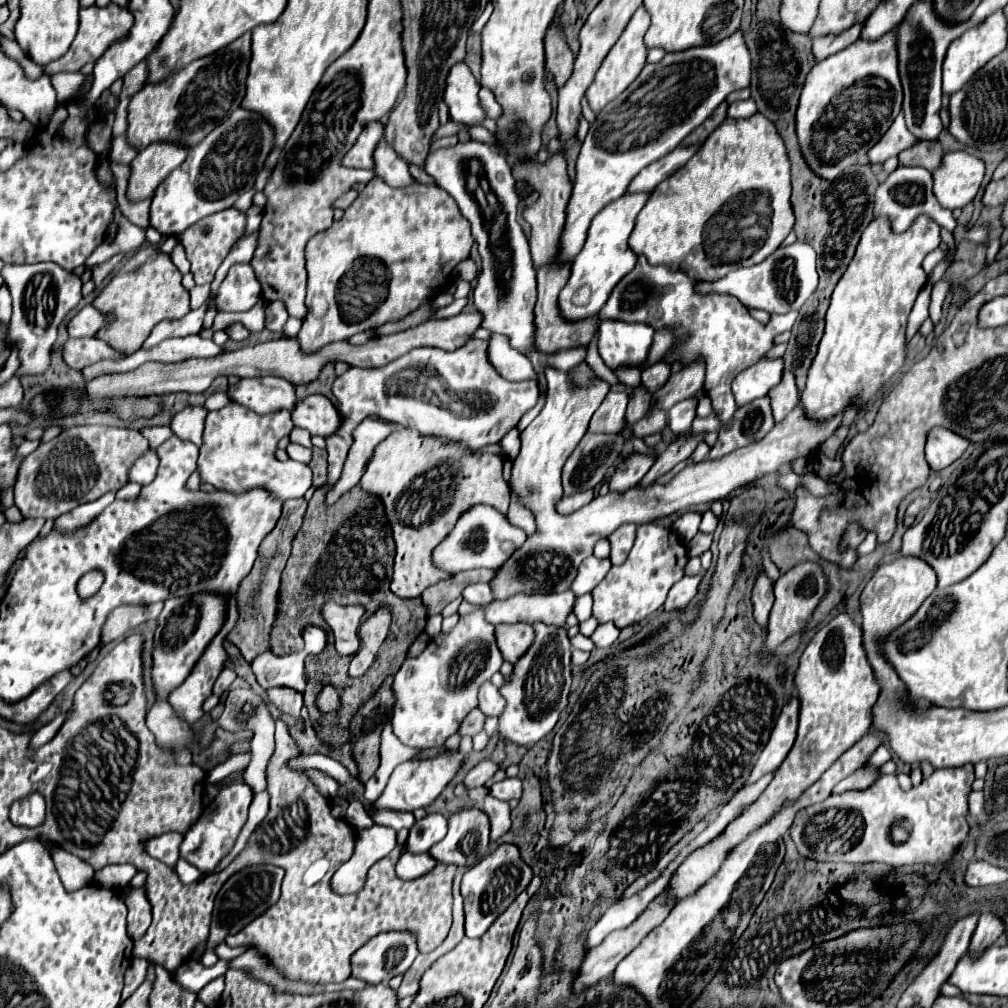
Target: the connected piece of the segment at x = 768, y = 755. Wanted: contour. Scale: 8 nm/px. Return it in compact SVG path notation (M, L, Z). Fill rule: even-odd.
M793 694L793 698L783 706L783 712L779 714L779 718L775 722L771 738L765 744L749 780L745 782L747 786L755 784L761 776L775 772L779 768L779 764L787 758L787 754L795 742L795 736L797 736L797 718L799 718L799 700Z

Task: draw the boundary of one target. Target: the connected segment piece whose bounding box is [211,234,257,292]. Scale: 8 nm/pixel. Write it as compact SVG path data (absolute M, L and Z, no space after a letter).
M253 234L253 238L243 238L237 246L233 246L233 250L229 252L221 266L215 273L213 282L211 283L211 291L216 292L217 286L224 280L229 267L235 262L249 262L253 258L253 250L257 246L257 234Z

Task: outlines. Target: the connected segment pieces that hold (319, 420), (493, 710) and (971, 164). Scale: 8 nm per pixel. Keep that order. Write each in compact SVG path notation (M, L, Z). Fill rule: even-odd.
M313 394L305 400L297 402L297 410L293 410L293 424L299 428L305 428L311 432L311 436L333 436L341 424L341 412L333 406L333 402L327 396Z
M491 680L483 682L479 688L479 708L485 716L499 716L505 708L505 700L499 690L491 684Z
M963 150L947 152L941 164L931 172L933 192L943 208L955 210L967 206L981 188L985 164Z

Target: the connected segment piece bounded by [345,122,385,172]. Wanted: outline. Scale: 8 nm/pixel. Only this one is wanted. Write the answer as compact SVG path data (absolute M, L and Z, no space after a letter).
M369 122L365 126L365 130L361 132L361 136L357 138L355 146L349 150L349 154L345 154L345 166L349 168L367 168L375 172L375 148L379 144L379 140L383 138L383 130L385 124L381 122Z

